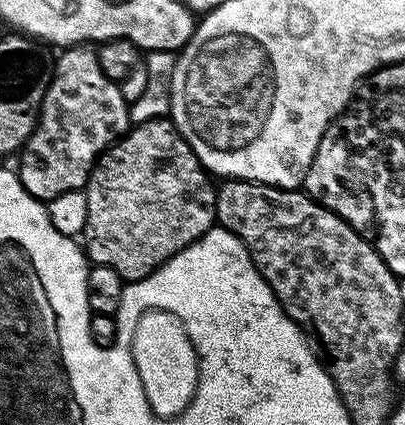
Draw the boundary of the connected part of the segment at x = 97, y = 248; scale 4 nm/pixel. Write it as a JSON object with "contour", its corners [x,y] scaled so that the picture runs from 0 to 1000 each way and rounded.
{"contour":[[[415,273],[385,275],[370,285],[356,285],[348,294],[328,294],[306,322],[279,334],[240,379],[230,386],[230,400],[220,414],[220,433],[207,442],[215,459],[215,525],[205,551],[205,584],[212,607],[232,626],[259,626],[284,635],[301,664],[316,666],[373,647],[405,614],[422,612],[442,591],[452,591],[467,576],[477,576],[506,546],[528,536],[536,518],[536,449],[519,409],[499,393],[496,379],[472,355],[472,346],[452,327],[452,318]]]}

